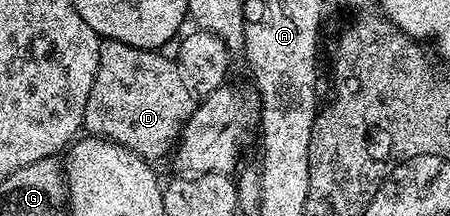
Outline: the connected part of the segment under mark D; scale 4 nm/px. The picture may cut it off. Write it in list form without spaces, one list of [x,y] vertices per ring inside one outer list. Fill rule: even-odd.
[[[102,39],[101,49],[99,50],[99,66],[97,67],[97,73],[95,74],[95,82],[91,86],[91,94],[87,98],[87,106],[85,107],[85,123],[83,125],[83,128],[86,133],[89,133],[90,135],[100,136],[102,139],[109,139],[116,144],[121,144],[125,148],[131,149],[135,155],[142,156],[143,159],[150,162],[157,162],[157,159],[163,157],[166,153],[167,153],[166,154],[167,156],[176,147],[176,144],[180,136],[177,133],[175,133],[175,126],[177,126],[179,122],[183,122],[183,118],[181,118],[181,116],[185,116],[185,114],[188,114],[188,116],[191,117],[197,105],[197,100],[196,100],[195,95],[189,90],[189,88],[187,88],[187,85],[185,85],[183,78],[181,78],[181,72],[179,70],[179,66],[177,65],[176,61],[170,55],[169,57],[161,56],[161,55],[165,55],[165,54],[162,54],[160,51],[157,51],[157,50],[150,50],[147,48],[136,48],[135,46],[131,46],[130,44],[124,44],[123,42],[119,42],[118,40]]]

